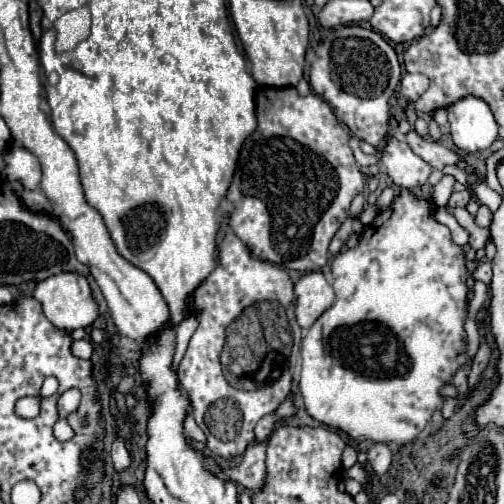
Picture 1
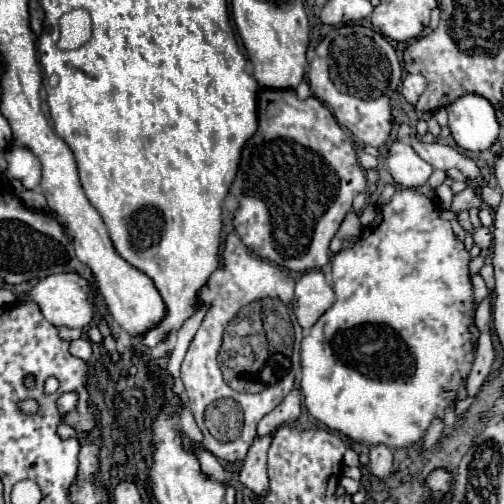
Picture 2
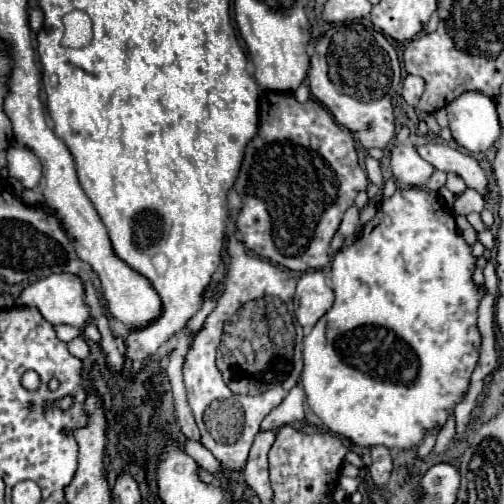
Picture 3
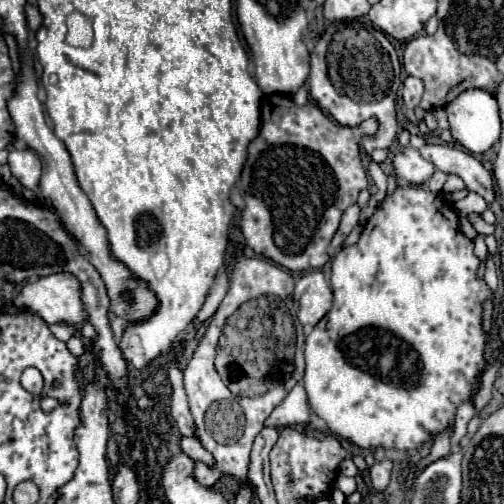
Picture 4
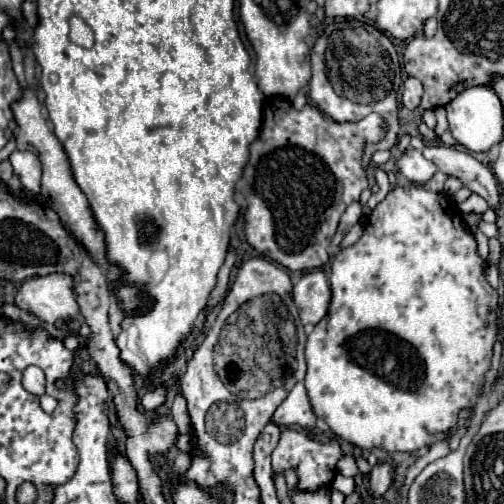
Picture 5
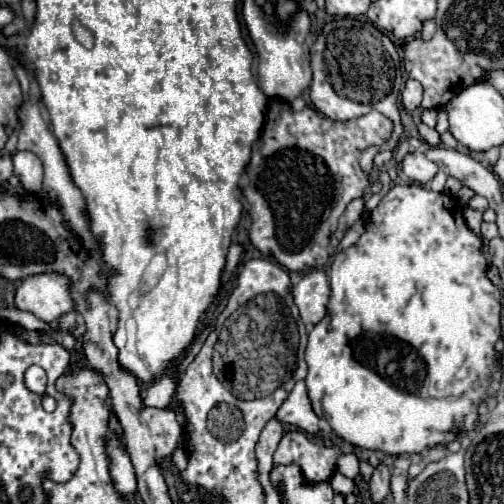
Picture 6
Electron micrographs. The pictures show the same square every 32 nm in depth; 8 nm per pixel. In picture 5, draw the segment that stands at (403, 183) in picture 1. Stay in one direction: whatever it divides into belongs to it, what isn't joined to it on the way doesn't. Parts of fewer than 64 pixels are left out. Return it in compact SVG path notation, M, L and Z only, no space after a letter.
M408 150L406 154L402 154L398 158L398 170L414 184L426 184L434 172L436 172L436 164L432 164L430 160L426 160L422 156L422 152L418 150Z

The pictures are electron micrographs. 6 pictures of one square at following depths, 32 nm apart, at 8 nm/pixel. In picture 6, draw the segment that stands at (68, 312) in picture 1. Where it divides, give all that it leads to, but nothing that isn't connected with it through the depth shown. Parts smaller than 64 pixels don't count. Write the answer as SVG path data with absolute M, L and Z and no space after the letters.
M58 272L22 278L16 288L16 306L48 324L56 322L64 312L74 308L68 294L68 278Z

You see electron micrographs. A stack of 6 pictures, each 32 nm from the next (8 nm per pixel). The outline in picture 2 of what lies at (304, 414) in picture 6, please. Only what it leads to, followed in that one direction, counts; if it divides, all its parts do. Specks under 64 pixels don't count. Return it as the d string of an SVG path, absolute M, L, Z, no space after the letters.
M294 388L280 406L276 406L270 414L266 414L260 424L258 424L258 436L276 432L278 426L282 424L290 424L296 422L302 416L302 392L298 388Z

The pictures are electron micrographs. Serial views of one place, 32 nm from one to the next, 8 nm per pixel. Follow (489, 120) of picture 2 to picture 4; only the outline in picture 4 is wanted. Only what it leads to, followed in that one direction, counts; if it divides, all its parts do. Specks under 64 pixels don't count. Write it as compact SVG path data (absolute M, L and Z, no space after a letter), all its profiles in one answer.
M470 88L464 90L460 96L456 96L448 106L448 122L450 122L450 132L456 142L460 142L466 150L474 154L482 154L490 150L498 140L502 132L502 120L500 120L500 106L498 100L492 92L482 90L482 88Z

